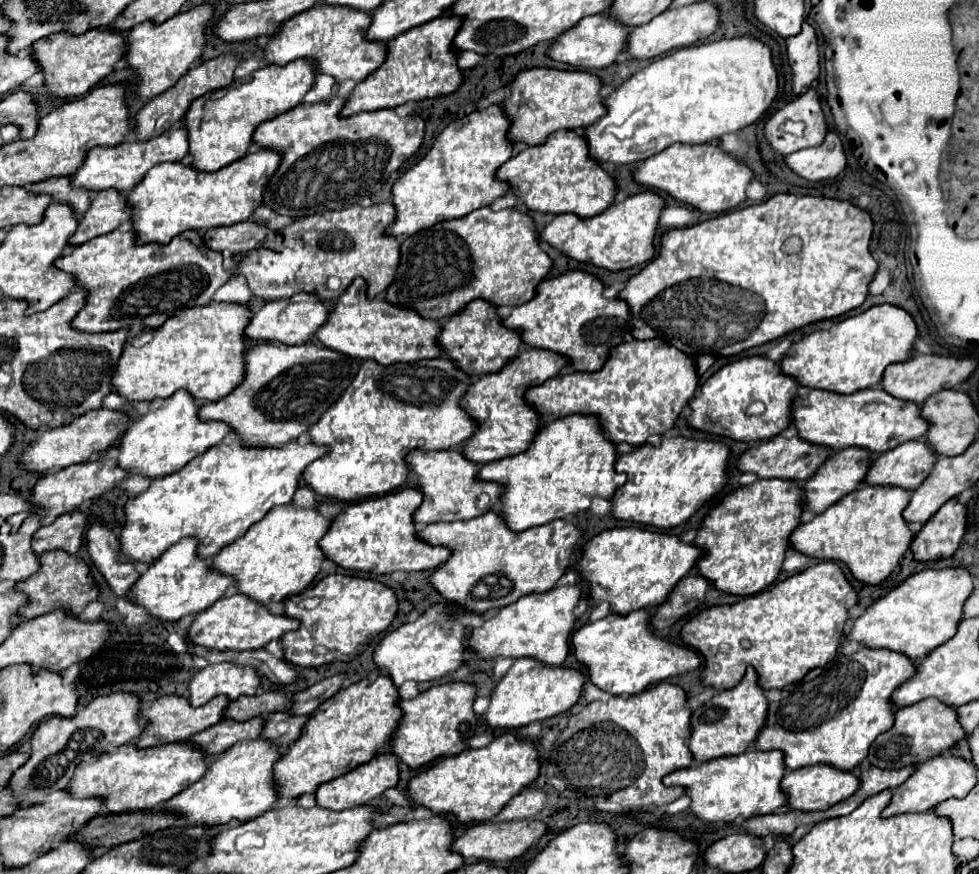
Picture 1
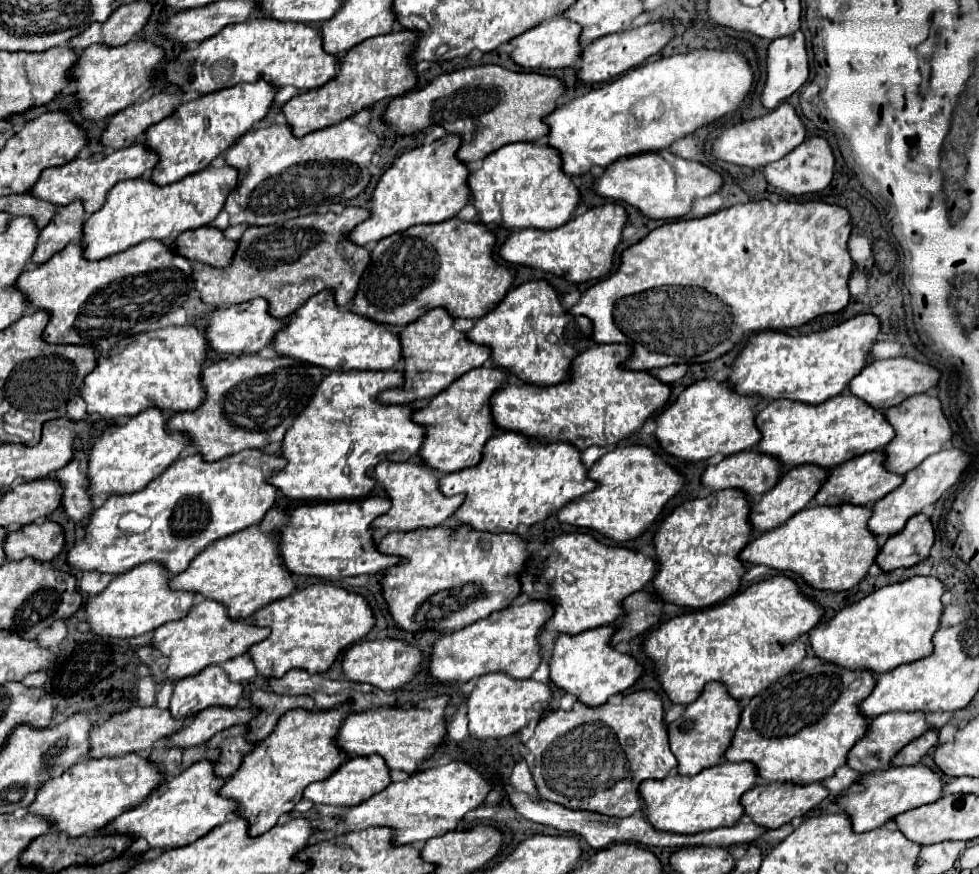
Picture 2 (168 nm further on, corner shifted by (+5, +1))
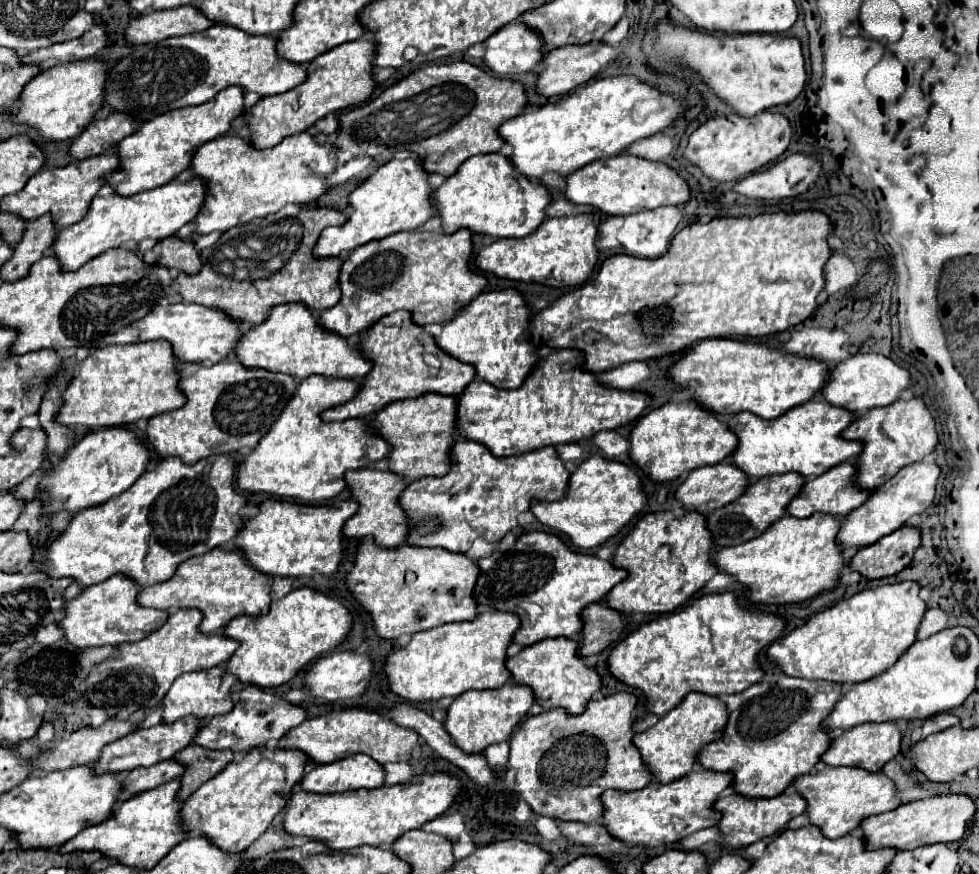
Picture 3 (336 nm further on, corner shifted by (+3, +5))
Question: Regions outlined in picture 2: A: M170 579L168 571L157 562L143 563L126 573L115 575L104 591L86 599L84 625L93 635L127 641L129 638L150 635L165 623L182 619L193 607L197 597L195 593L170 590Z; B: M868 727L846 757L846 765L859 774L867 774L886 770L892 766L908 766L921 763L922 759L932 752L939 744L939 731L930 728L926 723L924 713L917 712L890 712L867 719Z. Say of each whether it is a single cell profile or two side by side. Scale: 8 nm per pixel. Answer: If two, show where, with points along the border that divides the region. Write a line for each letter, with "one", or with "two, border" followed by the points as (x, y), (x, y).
A: one
B: two, border (931, 728), (910, 740), (893, 757), (892, 764)

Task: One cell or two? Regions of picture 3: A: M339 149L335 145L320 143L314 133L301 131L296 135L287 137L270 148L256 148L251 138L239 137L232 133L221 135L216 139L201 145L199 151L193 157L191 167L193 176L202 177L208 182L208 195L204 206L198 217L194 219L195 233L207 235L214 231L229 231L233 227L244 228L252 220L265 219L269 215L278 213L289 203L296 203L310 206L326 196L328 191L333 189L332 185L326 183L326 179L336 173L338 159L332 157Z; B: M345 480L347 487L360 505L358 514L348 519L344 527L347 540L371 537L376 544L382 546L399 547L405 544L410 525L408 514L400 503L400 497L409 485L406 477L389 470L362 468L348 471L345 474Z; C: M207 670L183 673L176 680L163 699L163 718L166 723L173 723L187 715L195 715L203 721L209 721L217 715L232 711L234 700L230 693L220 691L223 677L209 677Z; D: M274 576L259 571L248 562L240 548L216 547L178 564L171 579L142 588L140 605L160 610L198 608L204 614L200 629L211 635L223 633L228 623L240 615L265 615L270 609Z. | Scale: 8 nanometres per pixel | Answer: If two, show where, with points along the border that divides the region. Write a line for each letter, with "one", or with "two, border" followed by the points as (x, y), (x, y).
A: one
B: one
C: one
D: one

